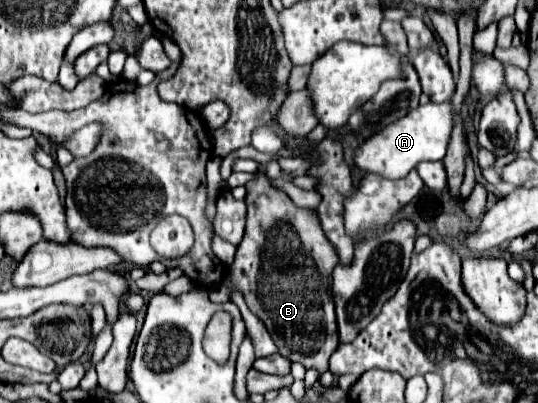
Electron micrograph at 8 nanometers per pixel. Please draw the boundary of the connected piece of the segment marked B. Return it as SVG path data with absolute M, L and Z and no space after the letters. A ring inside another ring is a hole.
M257 170L255 178L247 182L247 222L245 236L237 246L233 266L229 266L229 282L245 296L249 310L265 324L279 354L291 362L303 364L307 370L317 370L319 376L327 372L327 362L333 350L339 346L335 304L331 294L331 272L339 264L335 246L325 238L321 222L317 222L315 210L305 210L293 204L293 200L279 188L275 188L263 170Z

